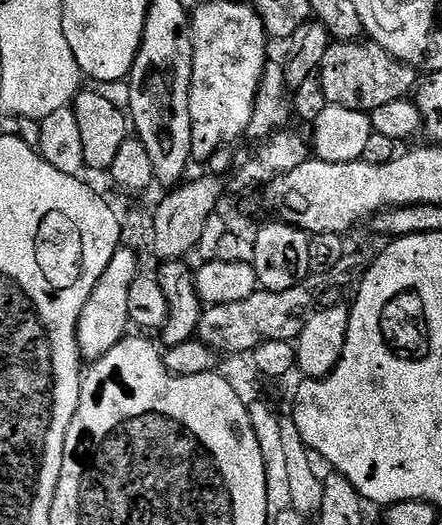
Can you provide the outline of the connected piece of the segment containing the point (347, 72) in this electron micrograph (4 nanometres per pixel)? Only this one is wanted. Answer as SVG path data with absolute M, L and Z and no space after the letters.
M371 40L333 41L326 56L322 57L318 71L320 87L328 105L365 112L382 108L382 104L391 104L399 98L408 98L417 89L416 74L417 67L400 62L394 56L390 56L386 48Z

